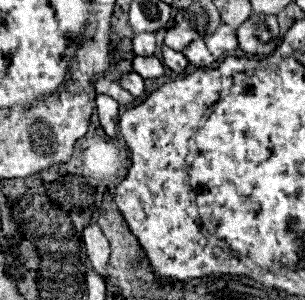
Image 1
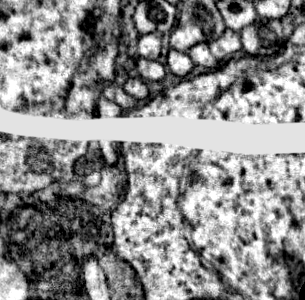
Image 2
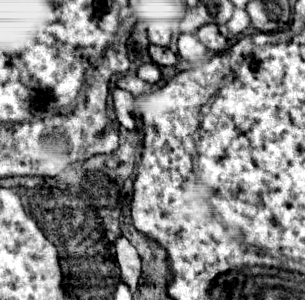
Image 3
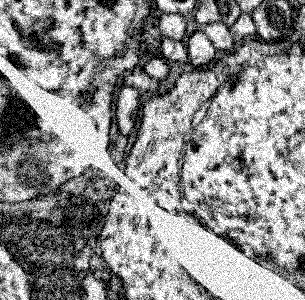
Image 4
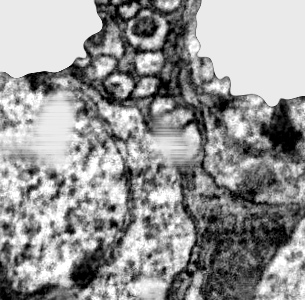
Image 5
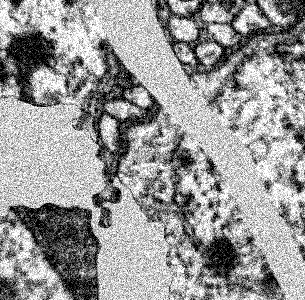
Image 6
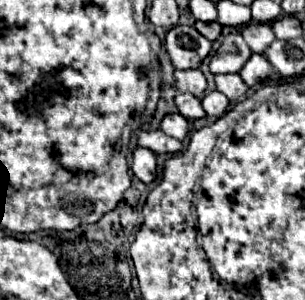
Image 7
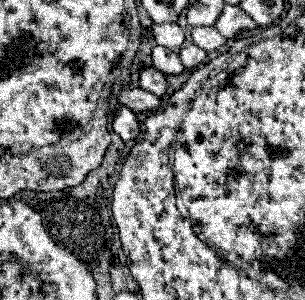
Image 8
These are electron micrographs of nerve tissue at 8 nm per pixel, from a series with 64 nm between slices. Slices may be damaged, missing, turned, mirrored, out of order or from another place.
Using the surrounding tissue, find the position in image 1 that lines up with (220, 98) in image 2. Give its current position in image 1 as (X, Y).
(220, 100)

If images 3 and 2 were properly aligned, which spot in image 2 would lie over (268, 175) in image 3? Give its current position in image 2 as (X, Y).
(247, 223)

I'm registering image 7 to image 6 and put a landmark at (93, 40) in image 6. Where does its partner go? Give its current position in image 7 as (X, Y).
(129, 65)

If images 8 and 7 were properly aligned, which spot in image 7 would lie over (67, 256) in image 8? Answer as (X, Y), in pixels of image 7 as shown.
(84, 299)

